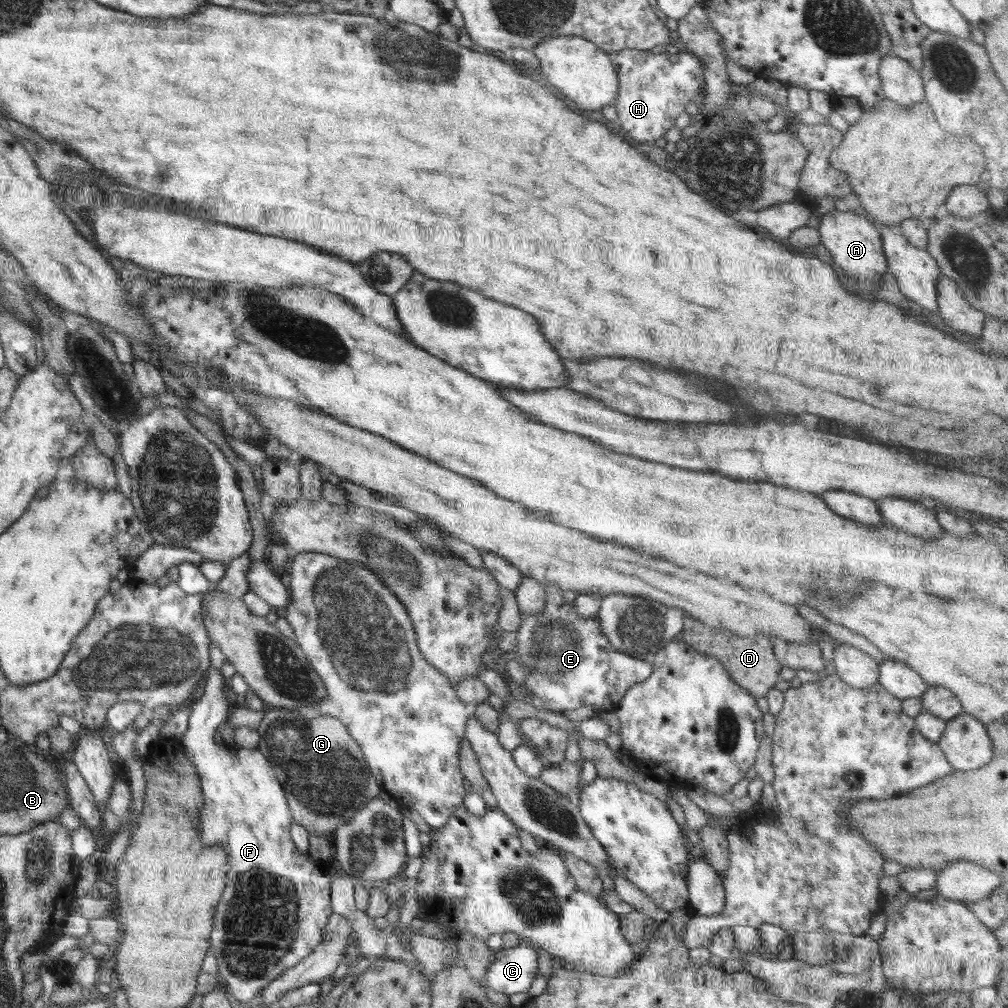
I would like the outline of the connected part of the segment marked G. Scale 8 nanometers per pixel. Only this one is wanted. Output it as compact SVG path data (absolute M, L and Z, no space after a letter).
M267 708L256 731L260 739L257 749L264 753L284 789L293 822L312 836L332 837L341 824L346 824L357 810L380 794L379 784L365 763L360 745L354 742L340 719L332 716L307 719L300 716L297 710Z

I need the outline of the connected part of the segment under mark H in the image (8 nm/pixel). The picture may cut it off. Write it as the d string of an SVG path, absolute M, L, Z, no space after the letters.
M625 48L618 52L611 53L611 61L616 69L618 79L618 96L616 96L614 106L616 106L619 123L626 134L636 138L638 142L654 143L658 138L663 137L672 127L675 126L676 118L685 111L690 102L698 101L702 94L704 85L704 68L701 60L692 53L679 52L670 54L663 50L658 50L655 54L651 51Z

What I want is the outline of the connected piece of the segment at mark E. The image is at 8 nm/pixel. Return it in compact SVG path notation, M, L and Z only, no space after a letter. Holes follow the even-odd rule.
M545 583L546 602L544 608L535 615L521 613L520 626L516 630L516 650L514 656L526 670L524 686L533 704L538 708L564 714L565 711L576 710L584 706L593 706L597 710L613 712L619 708L619 702L630 687L644 682L653 671L648 660L640 660L639 657L628 656L628 653L618 652L609 642L607 636L601 632L601 626L597 615L593 617L581 617L577 613L574 603L568 603L564 599L563 590L554 583ZM616 671L618 681L610 685L605 681L606 673Z

